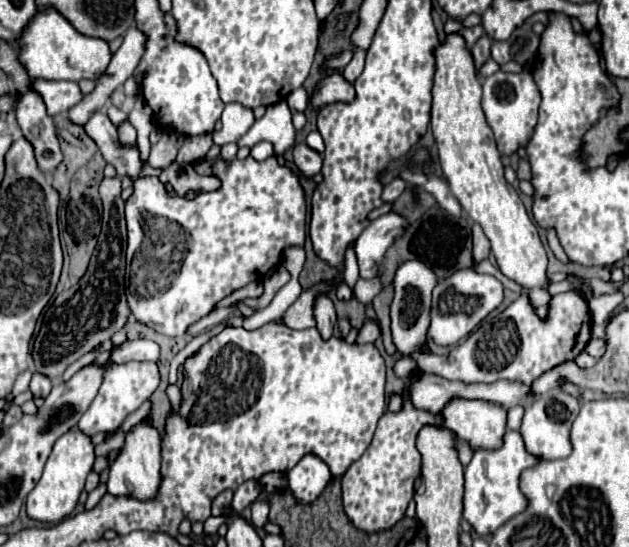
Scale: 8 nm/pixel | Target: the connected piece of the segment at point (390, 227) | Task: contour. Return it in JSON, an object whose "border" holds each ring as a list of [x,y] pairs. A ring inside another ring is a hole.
{"border":[[[383,214],[369,222],[355,240],[355,256],[359,262],[361,278],[375,278],[377,266],[387,248],[405,232],[405,220],[399,214]]]}

